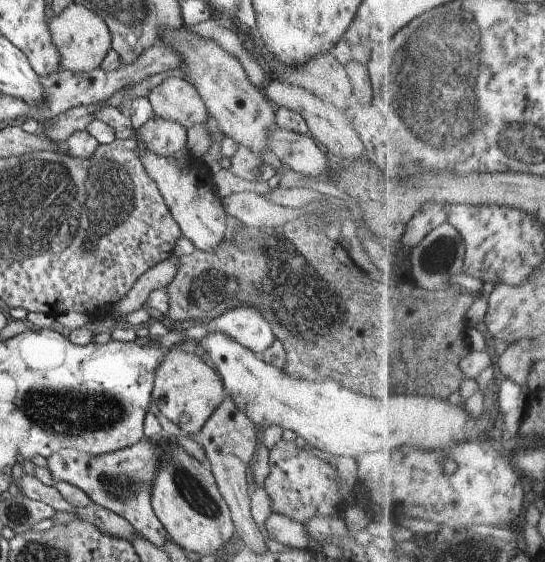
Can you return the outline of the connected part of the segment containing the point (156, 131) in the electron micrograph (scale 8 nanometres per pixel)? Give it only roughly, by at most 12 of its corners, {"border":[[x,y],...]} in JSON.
{"border":[[153,116],[137,130],[160,156],[185,150],[185,128]]}

